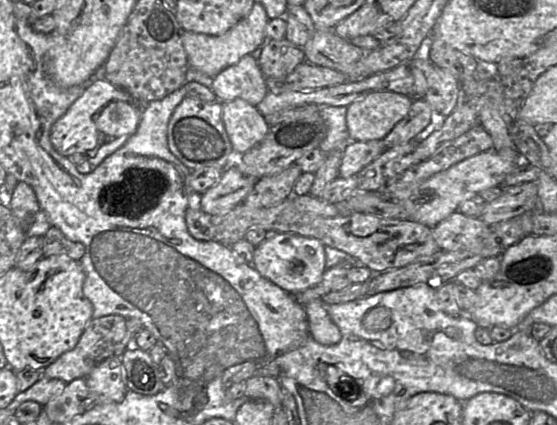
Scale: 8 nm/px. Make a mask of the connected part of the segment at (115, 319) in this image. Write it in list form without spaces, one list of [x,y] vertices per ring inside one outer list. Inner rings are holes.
[[[108,315],[92,319],[77,345],[63,353],[54,363],[43,370],[43,377],[55,378],[70,383],[78,378],[86,378],[101,362],[112,356],[122,356],[129,347],[127,319],[121,315]]]

